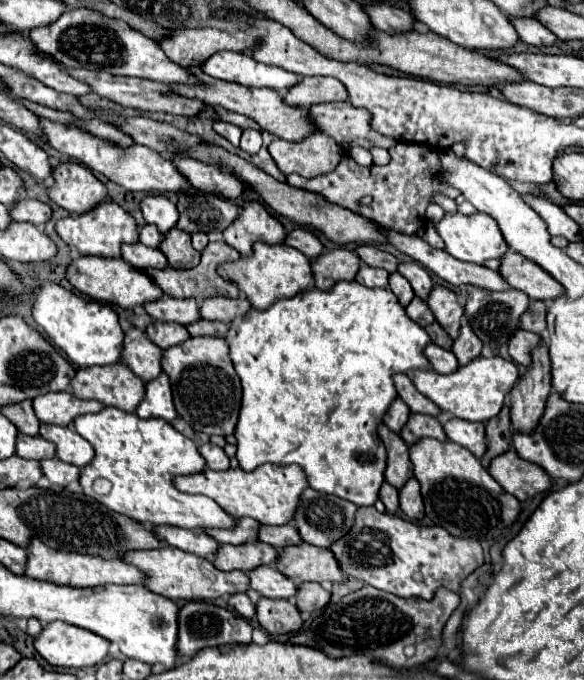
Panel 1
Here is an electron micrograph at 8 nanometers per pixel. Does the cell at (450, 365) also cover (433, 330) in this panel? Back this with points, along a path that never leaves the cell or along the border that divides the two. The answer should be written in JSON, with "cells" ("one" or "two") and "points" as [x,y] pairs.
{"cells":"two","points":[[431,342],[435,343],[436,345],[439,345],[440,347],[443,347],[444,349],[452,350]]}

